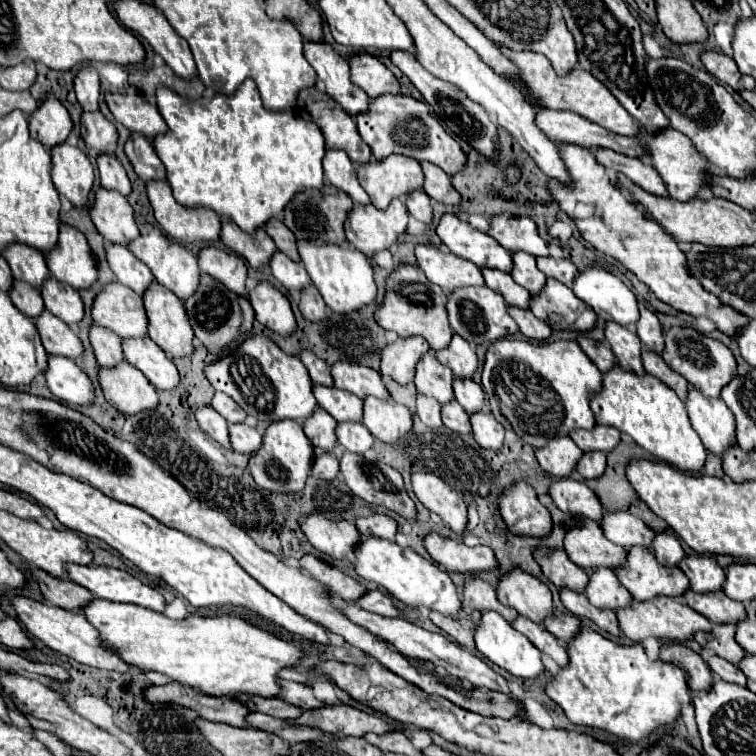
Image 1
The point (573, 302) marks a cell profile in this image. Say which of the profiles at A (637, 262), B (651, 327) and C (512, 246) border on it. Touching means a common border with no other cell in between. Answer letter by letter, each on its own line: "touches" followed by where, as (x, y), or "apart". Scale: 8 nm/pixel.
A: apart
B: apart
C: apart

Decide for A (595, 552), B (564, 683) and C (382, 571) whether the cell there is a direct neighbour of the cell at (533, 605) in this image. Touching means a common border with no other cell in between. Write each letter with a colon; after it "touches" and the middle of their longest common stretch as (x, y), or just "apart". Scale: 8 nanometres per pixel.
A: apart
B: apart
C: apart

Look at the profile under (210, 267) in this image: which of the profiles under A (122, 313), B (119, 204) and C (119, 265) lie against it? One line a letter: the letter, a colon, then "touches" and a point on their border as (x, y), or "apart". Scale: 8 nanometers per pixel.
A: apart
B: apart
C: apart

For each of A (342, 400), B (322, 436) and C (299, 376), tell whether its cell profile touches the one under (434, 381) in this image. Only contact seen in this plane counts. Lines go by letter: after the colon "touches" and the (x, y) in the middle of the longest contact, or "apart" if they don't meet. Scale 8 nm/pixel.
A: apart
B: apart
C: apart

